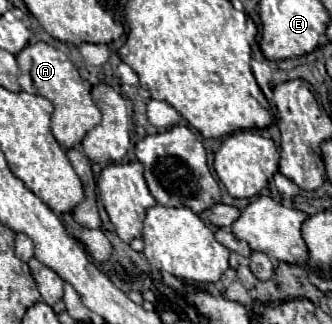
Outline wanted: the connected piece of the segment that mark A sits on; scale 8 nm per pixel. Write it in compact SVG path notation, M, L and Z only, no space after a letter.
M36 42L36 44L26 46L20 54L16 54L16 60L20 66L22 90L40 94L54 104L52 134L58 140L58 144L64 150L76 148L84 140L88 130L92 130L100 122L100 110L92 102L88 82L80 78L78 70L74 68L74 64L68 60L68 56L64 52L56 50L54 46L50 46L46 42Z

